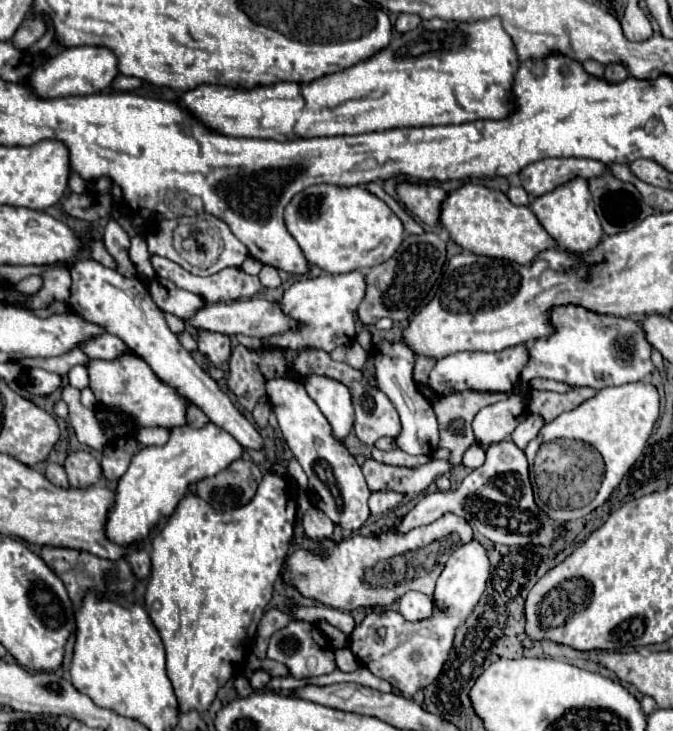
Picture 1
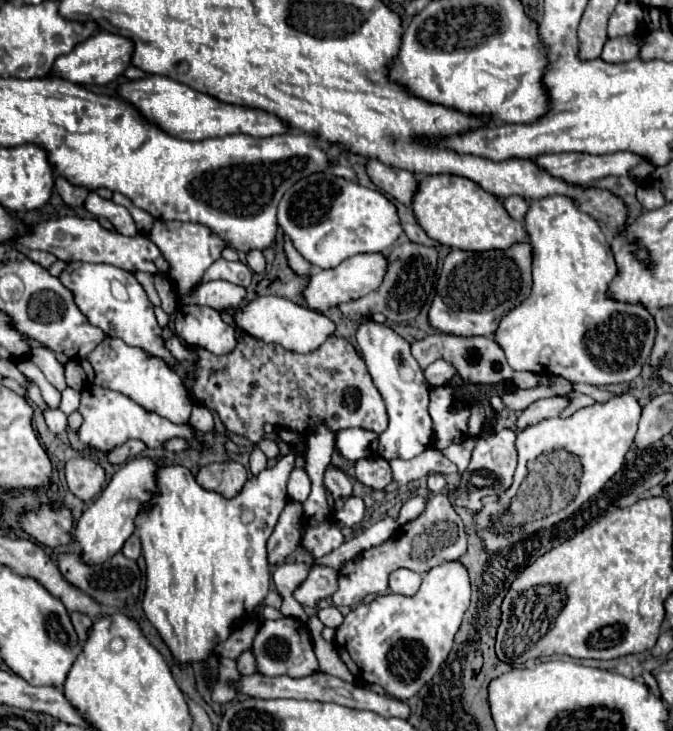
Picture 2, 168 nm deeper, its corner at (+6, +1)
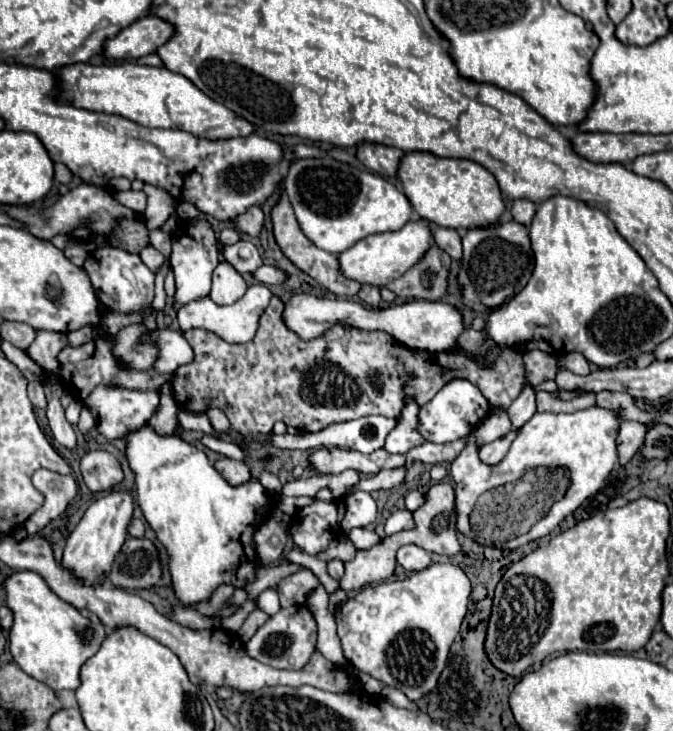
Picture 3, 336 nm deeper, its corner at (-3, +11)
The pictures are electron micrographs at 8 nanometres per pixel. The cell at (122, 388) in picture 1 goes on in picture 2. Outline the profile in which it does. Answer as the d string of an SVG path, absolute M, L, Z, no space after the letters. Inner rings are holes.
M106 336L84 360L82 368L86 376L96 386L106 386L110 390L122 392L130 396L134 402L144 406L150 412L160 414L172 422L188 422L190 418L190 398L186 398L186 388L182 386L182 378L158 356L150 356L142 348L128 346L120 338Z

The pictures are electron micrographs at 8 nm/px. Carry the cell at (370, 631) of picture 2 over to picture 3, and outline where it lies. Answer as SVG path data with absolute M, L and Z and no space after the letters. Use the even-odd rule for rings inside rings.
M451 562L431 564L421 572L413 572L405 580L367 586L359 590L359 594L349 598L347 606L343 604L335 614L337 634L341 638L345 658L355 668L371 674L379 682L385 682L401 690L409 700L419 700L437 686L439 674L445 668L449 656L449 648L457 638L461 622L467 614L469 596L471 596L471 580L467 578L463 568Z

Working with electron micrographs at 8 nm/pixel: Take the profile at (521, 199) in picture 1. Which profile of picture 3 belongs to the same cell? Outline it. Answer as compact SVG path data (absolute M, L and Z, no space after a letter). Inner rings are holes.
M521 198L521 200L515 200L513 202L513 208L511 208L511 214L513 214L513 218L517 220L517 222L521 222L521 224L525 224L527 228L531 226L531 220L533 220L533 216L535 216L535 204L531 202L531 200L525 200L525 198Z

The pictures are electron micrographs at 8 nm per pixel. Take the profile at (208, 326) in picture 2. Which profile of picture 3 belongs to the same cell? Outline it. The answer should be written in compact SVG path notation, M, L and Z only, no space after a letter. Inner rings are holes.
M253 284L251 288L247 288L245 296L241 300L237 300L235 304L219 306L209 296L205 296L205 298L193 300L193 302L185 304L183 308L179 308L177 318L179 318L179 326L181 326L183 332L191 330L191 328L203 328L203 330L215 332L219 338L223 338L227 342L245 344L245 342L249 342L255 336L255 332L257 332L257 320L263 314L263 310L267 308L269 300L271 300L269 288L265 284Z

